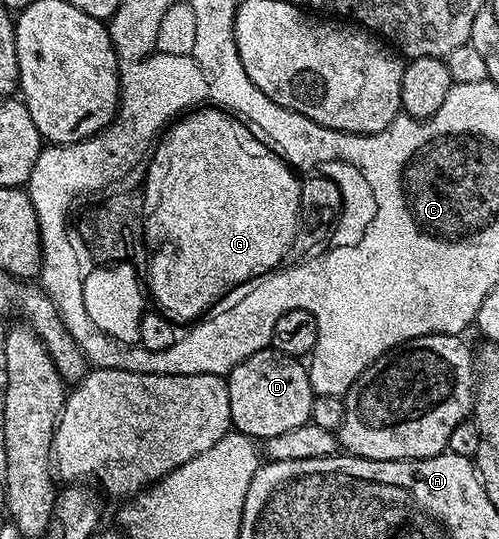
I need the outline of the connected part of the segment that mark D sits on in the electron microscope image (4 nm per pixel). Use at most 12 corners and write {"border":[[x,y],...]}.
{"border":[[272,347],[228,374],[230,424],[269,439],[316,409],[307,366]]}

